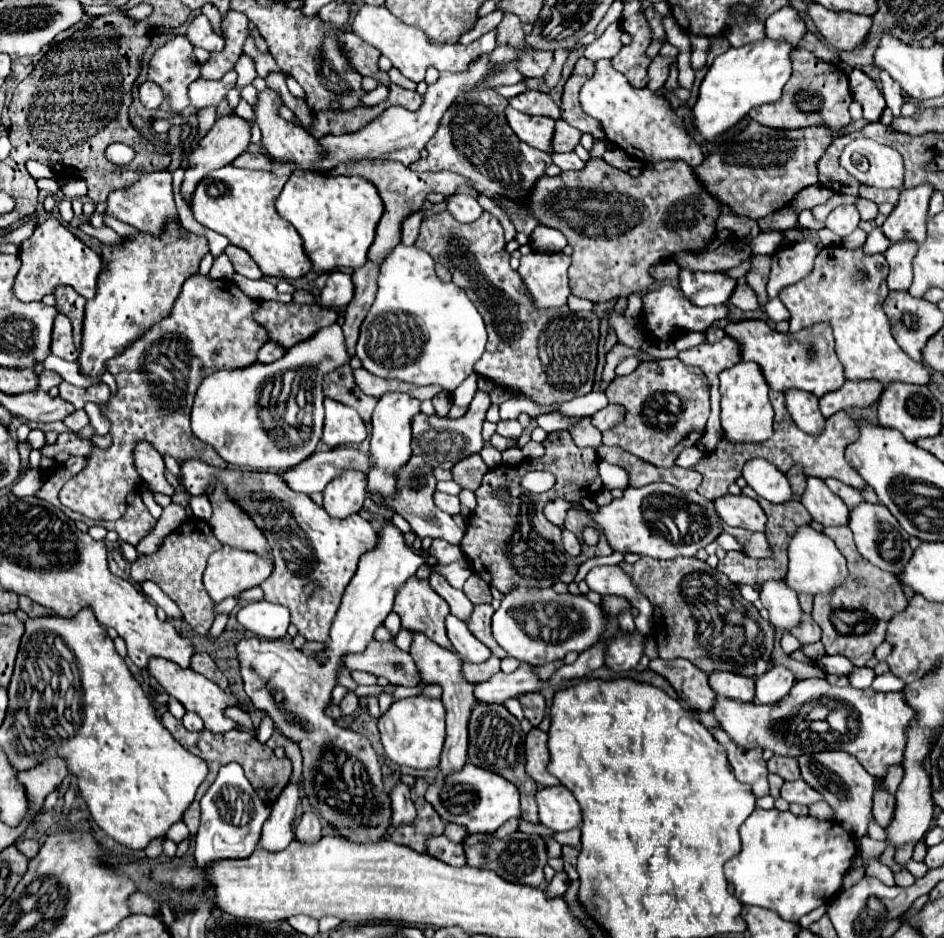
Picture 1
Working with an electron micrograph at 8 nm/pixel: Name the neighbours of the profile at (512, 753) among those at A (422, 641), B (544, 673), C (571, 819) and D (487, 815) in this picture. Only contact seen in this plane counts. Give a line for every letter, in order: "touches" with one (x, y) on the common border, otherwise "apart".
A: touches (467, 731)
B: apart
C: touches (537, 806)
D: touches (502, 777)

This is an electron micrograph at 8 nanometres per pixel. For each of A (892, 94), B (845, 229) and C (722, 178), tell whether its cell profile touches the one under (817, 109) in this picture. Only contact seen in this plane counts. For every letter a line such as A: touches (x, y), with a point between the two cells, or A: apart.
A: apart
B: apart
C: touches (795, 129)

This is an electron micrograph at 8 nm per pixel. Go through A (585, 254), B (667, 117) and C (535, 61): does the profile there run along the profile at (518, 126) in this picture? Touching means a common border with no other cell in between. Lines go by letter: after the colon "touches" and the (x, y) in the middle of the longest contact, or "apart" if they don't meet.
A: apart
B: apart
C: apart

